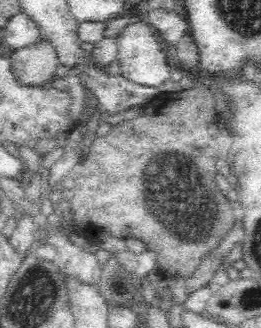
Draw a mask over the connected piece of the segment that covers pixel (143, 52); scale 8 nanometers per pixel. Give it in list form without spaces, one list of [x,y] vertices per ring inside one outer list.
[[[145,20],[127,26],[118,36],[121,75],[135,84],[158,88],[170,79],[170,71],[176,64],[171,50],[165,47],[154,28]]]

